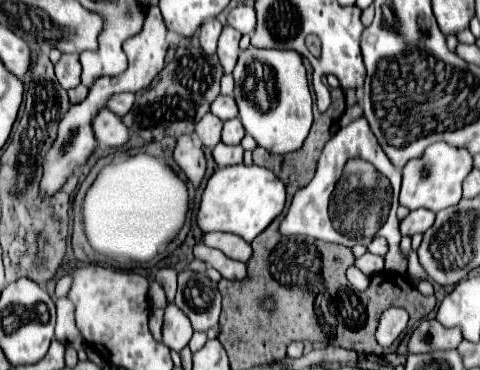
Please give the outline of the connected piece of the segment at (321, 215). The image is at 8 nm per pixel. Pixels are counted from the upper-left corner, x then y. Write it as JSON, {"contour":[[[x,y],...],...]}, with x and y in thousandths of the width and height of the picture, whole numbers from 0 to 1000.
{"contour":[[[758,319],[750,324],[738,324],[733,335],[708,346],[675,395],[671,416],[667,416],[667,432],[663,432],[663,454],[658,454],[658,476],[650,481],[650,492],[638,503],[638,508],[625,508],[617,524],[613,524],[613,541],[604,551],[604,568],[596,578],[596,589],[588,595],[583,605],[583,627],[592,638],[646,638],[646,643],[658,643],[658,649],[675,649],[675,654],[700,654],[700,659],[717,659],[717,665],[738,665],[746,659],[746,649],[725,649],[717,643],[713,632],[704,632],[696,622],[696,611],[688,605],[688,584],[683,584],[683,541],[688,541],[688,524],[696,514],[696,497],[704,492],[704,476],[713,470],[713,454],[717,454],[717,438],[733,422],[750,422],[758,432],[767,432],[771,443],[779,443],[779,454],[800,470],[817,508],[821,508],[821,524],[817,524],[817,541],[829,530],[835,505],[838,470],[835,459],[821,454],[821,443],[808,432],[808,422],[796,411],[788,378],[779,378],[779,362],[771,357],[771,341],[763,335]]]}

